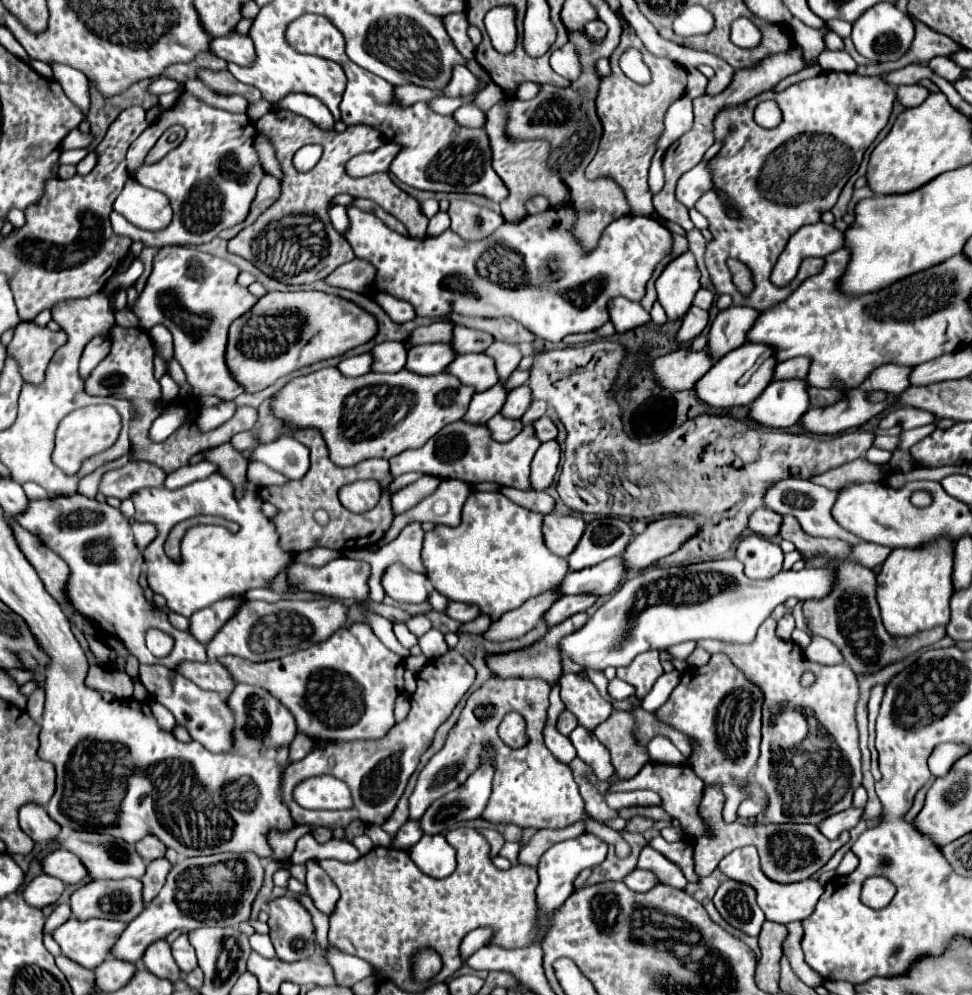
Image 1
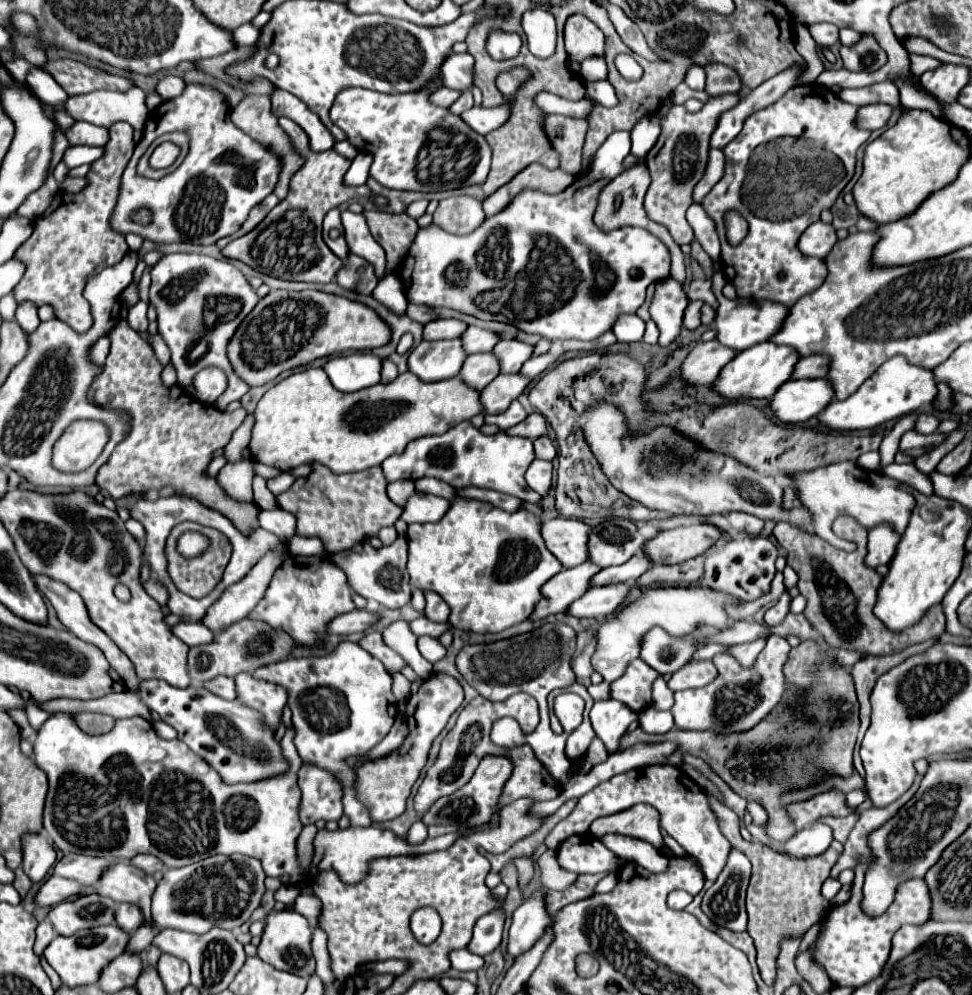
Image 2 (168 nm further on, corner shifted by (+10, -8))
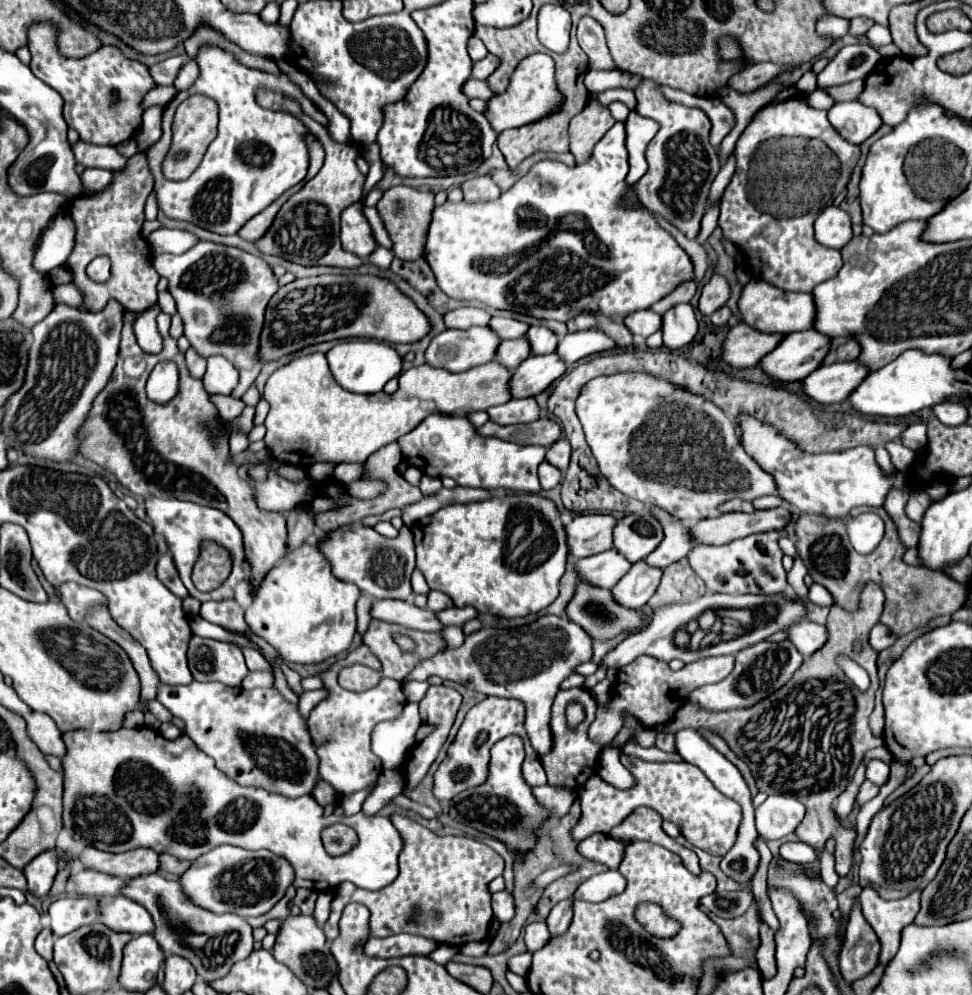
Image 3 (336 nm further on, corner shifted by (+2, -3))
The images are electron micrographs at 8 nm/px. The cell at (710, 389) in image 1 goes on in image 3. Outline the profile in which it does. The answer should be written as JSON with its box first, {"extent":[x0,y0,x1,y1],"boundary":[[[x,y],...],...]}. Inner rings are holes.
{"extent":[760,330,830,382],"boundary":[[[818,330],[792,332],[784,336],[784,342],[760,362],[760,368],[782,382],[804,380],[810,372],[814,372],[826,354],[830,352],[830,336]]]}

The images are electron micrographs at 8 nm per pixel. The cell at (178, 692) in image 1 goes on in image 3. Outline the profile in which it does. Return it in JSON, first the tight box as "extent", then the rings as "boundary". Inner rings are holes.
{"extent":[158,682,318,798],"boundary":[[[190,682],[186,686],[166,686],[158,690],[158,702],[162,702],[176,718],[186,724],[186,734],[196,746],[214,758],[216,766],[228,774],[240,786],[264,788],[286,798],[300,798],[312,794],[318,782],[318,754],[314,740],[308,732],[306,720],[298,712],[298,704],[290,704],[276,688],[228,688],[218,682]]]}

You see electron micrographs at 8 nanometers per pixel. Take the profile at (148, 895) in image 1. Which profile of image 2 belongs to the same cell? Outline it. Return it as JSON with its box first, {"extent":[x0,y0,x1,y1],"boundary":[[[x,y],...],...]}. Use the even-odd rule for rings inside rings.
{"extent":[116,903,144,931],"boundary":[[[120,903],[120,907],[116,909],[116,921],[124,931],[134,931],[136,927],[140,927],[144,915],[140,913],[142,909],[138,905],[130,905],[130,903]]]}

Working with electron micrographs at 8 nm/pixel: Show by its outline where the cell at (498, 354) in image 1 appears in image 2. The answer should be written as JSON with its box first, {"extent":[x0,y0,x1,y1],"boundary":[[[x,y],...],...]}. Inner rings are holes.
{"extent":[494,341,532,373],"boundary":[[[500,341],[494,347],[494,355],[500,361],[500,373],[518,373],[522,363],[532,355],[532,345],[526,345],[522,341]]]}

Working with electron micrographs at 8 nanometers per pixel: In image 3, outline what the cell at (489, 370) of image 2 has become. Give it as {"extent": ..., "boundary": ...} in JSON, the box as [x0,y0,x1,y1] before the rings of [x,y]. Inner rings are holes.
{"extent":[496,338,532,370],"boundary":[[[516,338],[516,340],[502,340],[500,342],[500,350],[496,352],[496,362],[500,362],[502,366],[506,366],[508,370],[516,370],[528,356],[532,354],[528,340]]]}

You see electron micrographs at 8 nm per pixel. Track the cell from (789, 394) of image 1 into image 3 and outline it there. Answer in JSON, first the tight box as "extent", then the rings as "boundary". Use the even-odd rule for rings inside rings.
{"extent":[804,360,868,404],"boundary":[[[858,360],[820,366],[804,378],[804,394],[818,404],[836,404],[846,400],[868,376],[868,368]]]}

